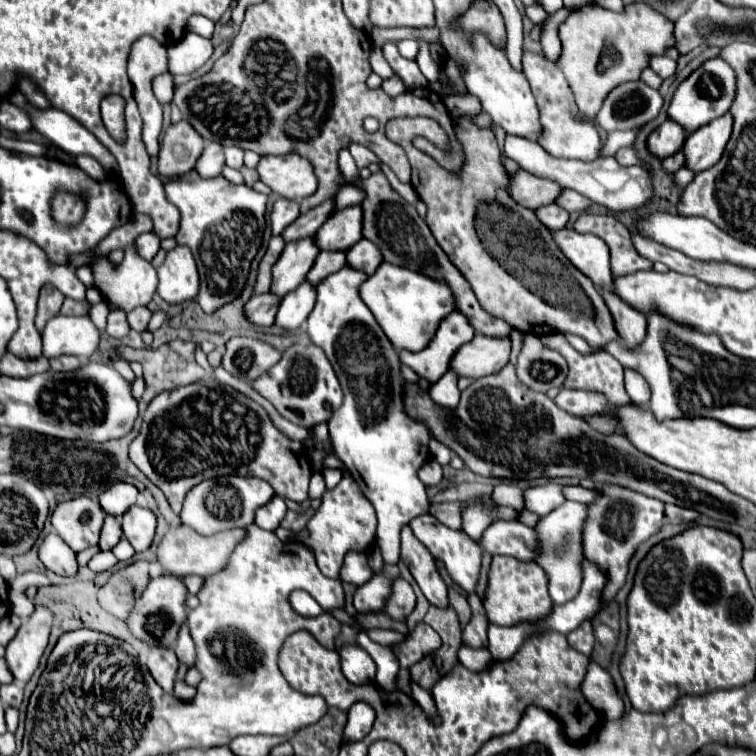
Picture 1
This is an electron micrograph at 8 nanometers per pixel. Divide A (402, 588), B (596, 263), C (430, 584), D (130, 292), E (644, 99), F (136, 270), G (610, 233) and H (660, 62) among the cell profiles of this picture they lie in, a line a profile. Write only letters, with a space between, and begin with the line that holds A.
A
B
C
D F
E
G
H

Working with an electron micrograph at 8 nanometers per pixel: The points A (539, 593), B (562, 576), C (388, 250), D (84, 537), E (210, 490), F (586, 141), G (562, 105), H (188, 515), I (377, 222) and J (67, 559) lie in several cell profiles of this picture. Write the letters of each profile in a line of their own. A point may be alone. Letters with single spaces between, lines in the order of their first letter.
A
B
C I
D
E H
F G
J

